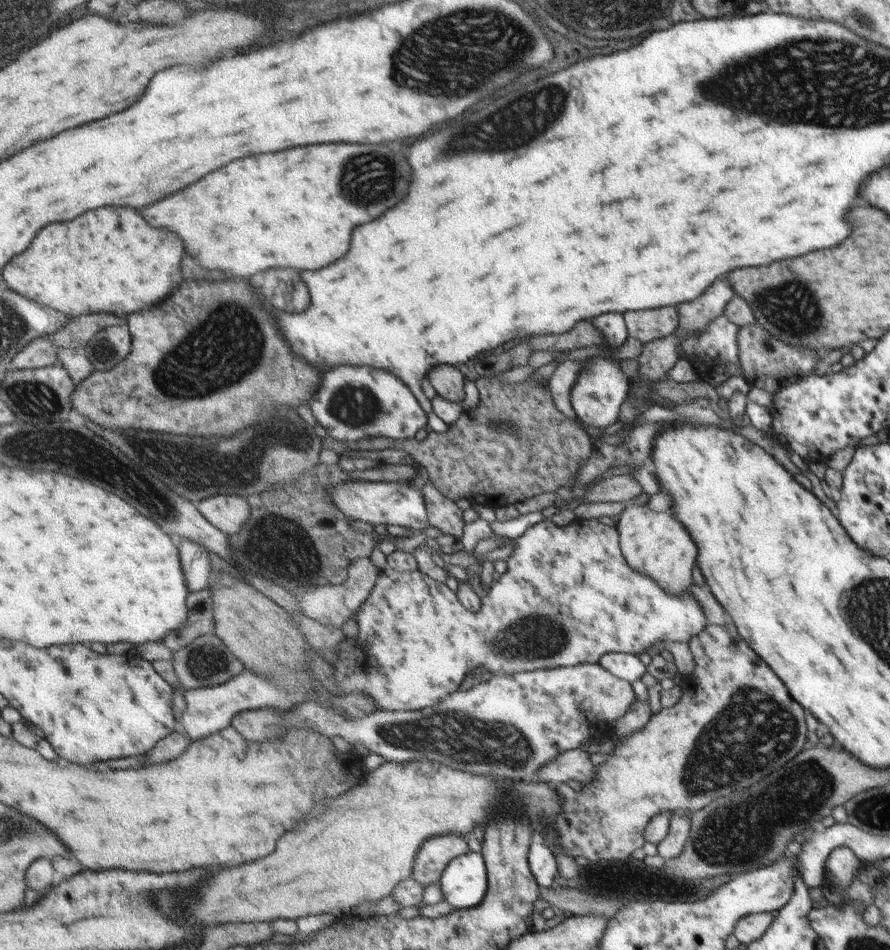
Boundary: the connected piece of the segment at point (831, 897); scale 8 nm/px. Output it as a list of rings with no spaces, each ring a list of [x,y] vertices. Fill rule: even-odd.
[[[836,847],[828,855],[824,865],[824,880],[821,886],[830,905],[843,906],[846,893],[862,866],[857,856],[848,847]]]

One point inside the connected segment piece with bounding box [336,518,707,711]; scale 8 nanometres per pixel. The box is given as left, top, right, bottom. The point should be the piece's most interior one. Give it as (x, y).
(568, 597)

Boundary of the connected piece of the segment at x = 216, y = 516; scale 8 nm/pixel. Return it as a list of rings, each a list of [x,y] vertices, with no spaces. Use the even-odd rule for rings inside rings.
[[[242,494],[216,495],[198,505],[210,522],[231,536],[241,533],[253,515],[250,500]]]

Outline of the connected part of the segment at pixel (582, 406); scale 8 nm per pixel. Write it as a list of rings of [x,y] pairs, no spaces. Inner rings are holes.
[[[591,357],[587,362],[576,379],[575,386],[572,387],[571,405],[580,423],[592,428],[605,429],[618,420],[630,382],[620,367],[620,361],[612,357]]]

